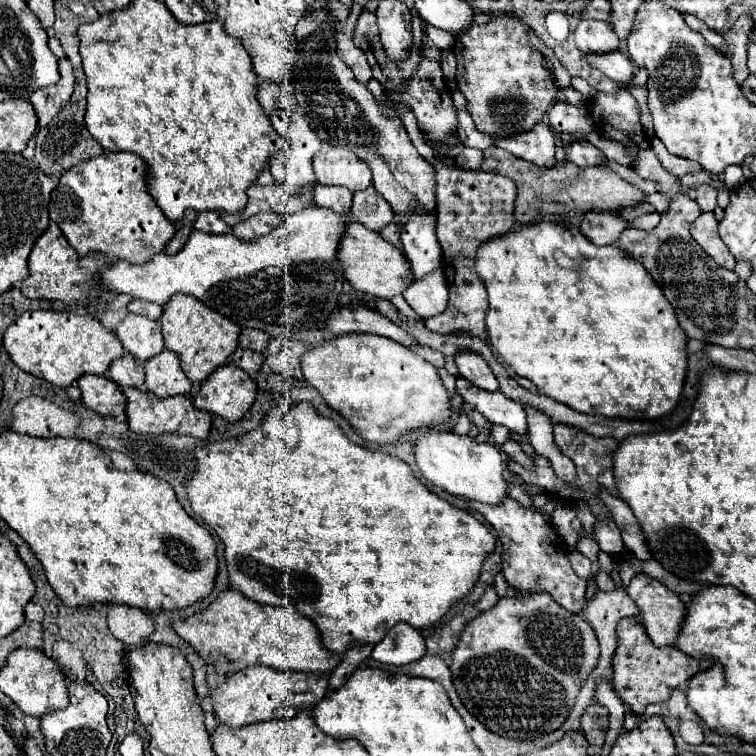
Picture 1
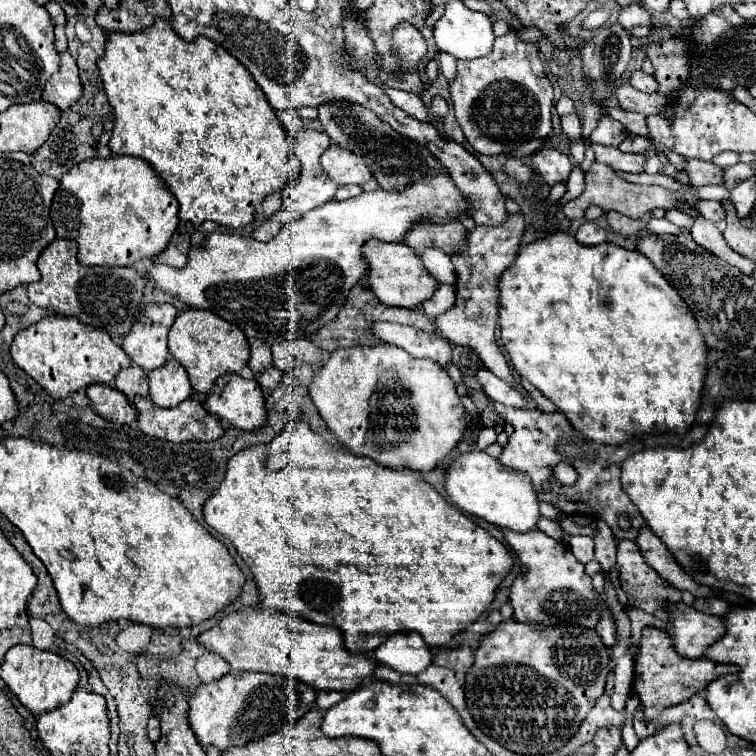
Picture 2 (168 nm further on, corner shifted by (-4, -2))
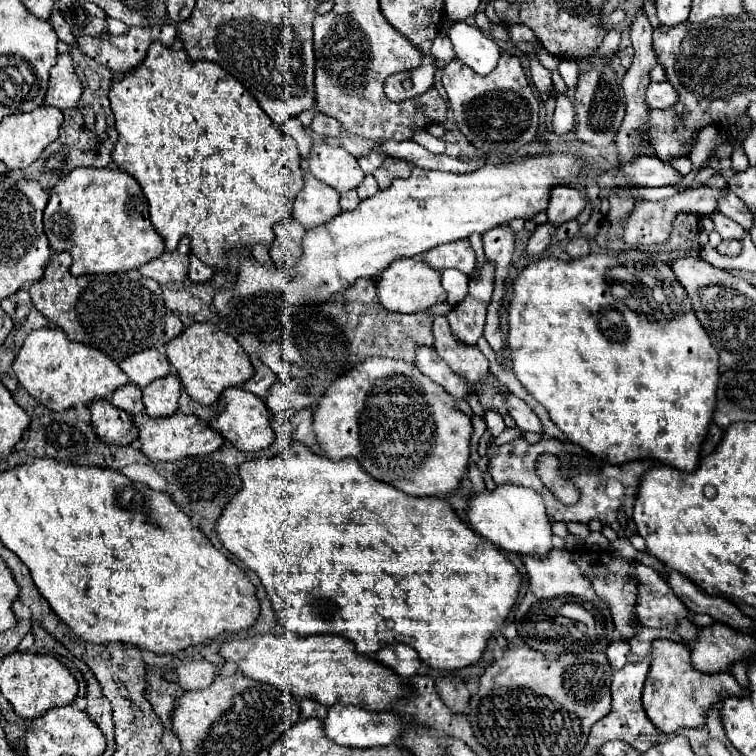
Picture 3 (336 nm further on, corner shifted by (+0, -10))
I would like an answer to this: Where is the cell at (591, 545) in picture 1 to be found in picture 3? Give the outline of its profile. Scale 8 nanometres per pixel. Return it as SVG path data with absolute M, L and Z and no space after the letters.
M616 641L606 649L606 657L612 665L612 669L622 669L628 663L628 653L630 653L630 645L628 641Z

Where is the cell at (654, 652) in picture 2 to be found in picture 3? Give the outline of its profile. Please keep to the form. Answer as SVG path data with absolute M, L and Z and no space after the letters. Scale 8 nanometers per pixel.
M658 639L654 641L654 659L642 689L642 705L648 715L648 719L654 723L656 729L662 733L674 733L682 727L704 727L706 715L718 701L724 701L728 697L746 697L748 691L738 685L734 675L730 673L718 673L708 675L700 673L690 663L690 647L684 643L676 643L670 639Z

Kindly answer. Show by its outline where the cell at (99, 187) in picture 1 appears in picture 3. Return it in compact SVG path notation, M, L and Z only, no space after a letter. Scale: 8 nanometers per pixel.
M74 169L62 181L58 181L48 197L44 209L44 233L50 241L50 247L60 253L68 251L72 255L70 273L74 277L86 273L124 273L138 269L140 265L156 259L164 253L162 237L154 231L148 215L148 201L142 193L142 187L134 177L120 169Z

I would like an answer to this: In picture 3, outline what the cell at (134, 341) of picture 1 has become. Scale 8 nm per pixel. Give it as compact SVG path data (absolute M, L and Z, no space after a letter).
M164 347L140 351L138 355L132 355L130 359L124 359L120 363L120 369L128 375L128 381L138 385L140 389L152 383L154 379L162 379L170 373L170 361L166 357Z

